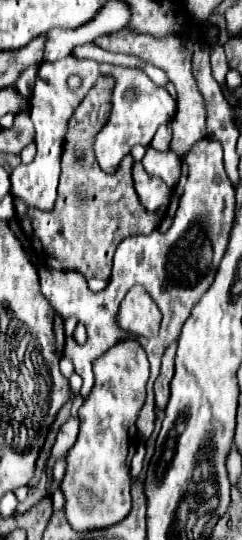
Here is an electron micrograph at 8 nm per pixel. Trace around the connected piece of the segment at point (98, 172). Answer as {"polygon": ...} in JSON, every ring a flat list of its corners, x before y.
{"polygon":[[112,76,98,78,68,122,54,208,48,212,30,210,30,218,18,218,18,224,30,240,42,266,56,270,76,270,84,278,102,280,110,280,112,256,124,238,150,234,160,224,160,216,146,212,136,196,132,184,134,160,122,160,114,176,108,176,96,162,94,136,108,122,112,110,112,90]]}

